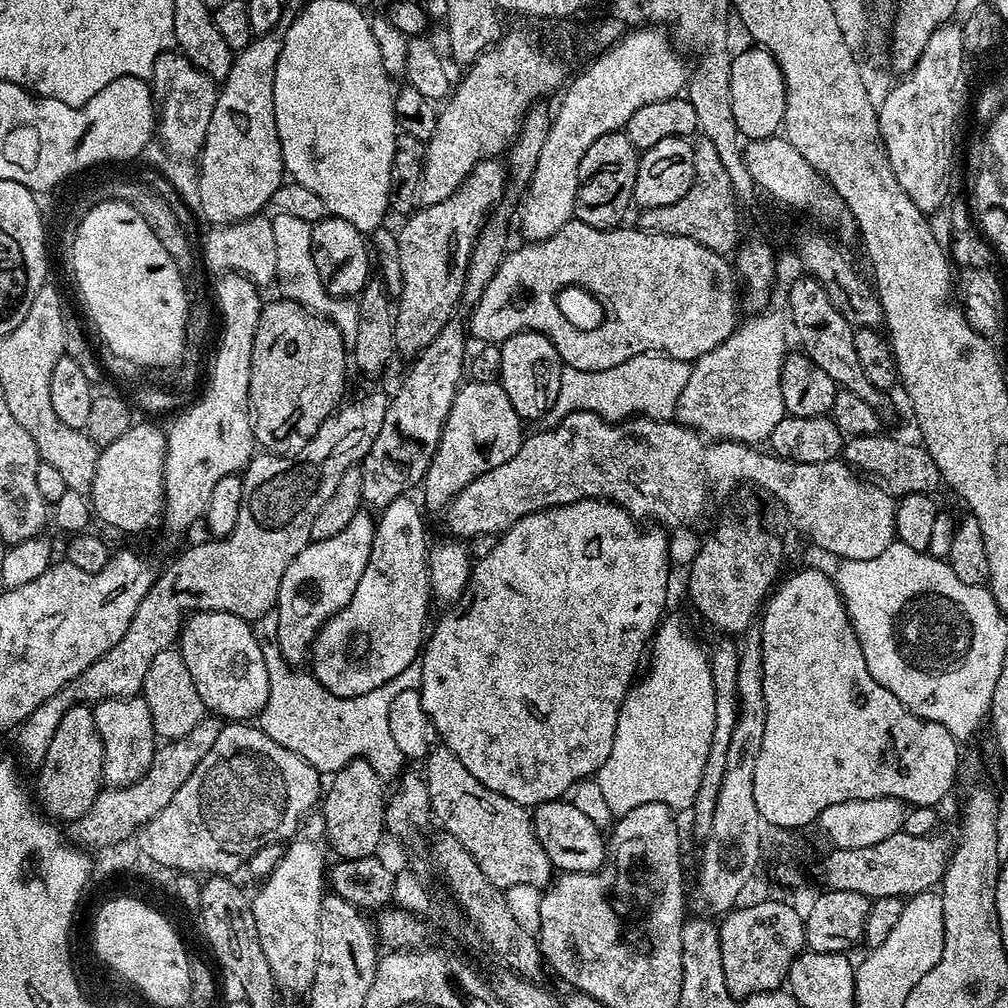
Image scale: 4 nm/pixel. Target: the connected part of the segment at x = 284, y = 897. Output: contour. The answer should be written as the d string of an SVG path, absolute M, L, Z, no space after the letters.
M320 814L309 815L287 843L282 862L263 881L260 892L251 899L262 952L270 963L277 989L283 993L307 993L317 973L321 946L321 902L328 869L325 836L323 817Z

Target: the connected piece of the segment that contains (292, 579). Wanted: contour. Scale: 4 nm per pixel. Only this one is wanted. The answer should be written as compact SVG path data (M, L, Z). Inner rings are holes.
M361 510L354 514L350 526L346 526L342 534L325 540L312 540L297 554L294 562L286 566L274 609L278 614L278 650L282 650L285 662L293 666L300 666L303 660L305 663L320 627L337 616L354 598L354 590L358 590L358 582L362 582L362 570L366 570L370 562L375 537L373 513Z

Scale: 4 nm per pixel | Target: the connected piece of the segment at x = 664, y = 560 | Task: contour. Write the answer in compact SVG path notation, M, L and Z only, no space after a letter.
M583 500L580 503L563 504L560 508L535 512L519 520L493 543L497 544L481 560L475 561L466 599L463 601L464 609L442 617L440 625L436 629L433 627L427 637L419 661L418 691L422 706L436 727L439 743L449 748L458 762L462 762L462 766L466 766L466 770L470 770L470 774L482 782L482 786L510 798L510 802L518 802L532 810L537 804L559 800L579 780L587 776L588 779L595 777L606 758L610 758L620 707L637 679L636 667L640 664L640 655L643 652L645 655L656 629L660 627L665 615L664 603L668 600L669 537L659 527L649 527L652 528L649 532L644 528L647 527L637 523L625 508L619 508L609 500Z

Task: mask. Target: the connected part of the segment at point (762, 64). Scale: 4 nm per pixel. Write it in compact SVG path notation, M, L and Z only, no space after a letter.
M751 47L733 55L730 98L734 102L734 122L738 122L740 133L748 140L761 140L781 131L786 110L786 90L776 59L765 48Z

